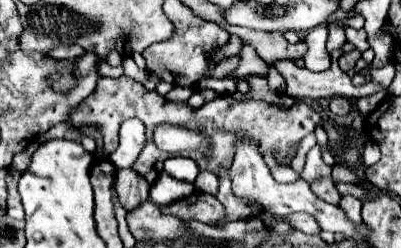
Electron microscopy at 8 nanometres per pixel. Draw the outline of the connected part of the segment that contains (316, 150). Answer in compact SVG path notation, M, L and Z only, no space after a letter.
M315 145L309 153L307 153L307 163L305 163L305 169L301 173L301 179L305 179L307 183L315 181L317 177L321 175L331 175L331 169L329 165L325 165L325 161L321 159L321 148L318 145Z

